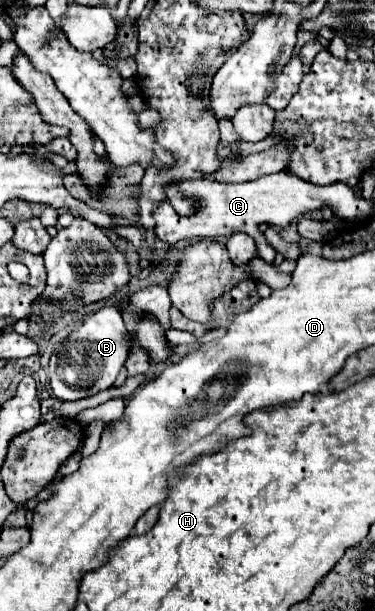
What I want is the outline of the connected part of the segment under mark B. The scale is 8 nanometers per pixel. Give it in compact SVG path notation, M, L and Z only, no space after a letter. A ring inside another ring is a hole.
M102 308L100 312L86 316L82 324L80 334L62 340L50 358L50 388L58 400L80 400L110 388L130 354L130 336L116 308Z

